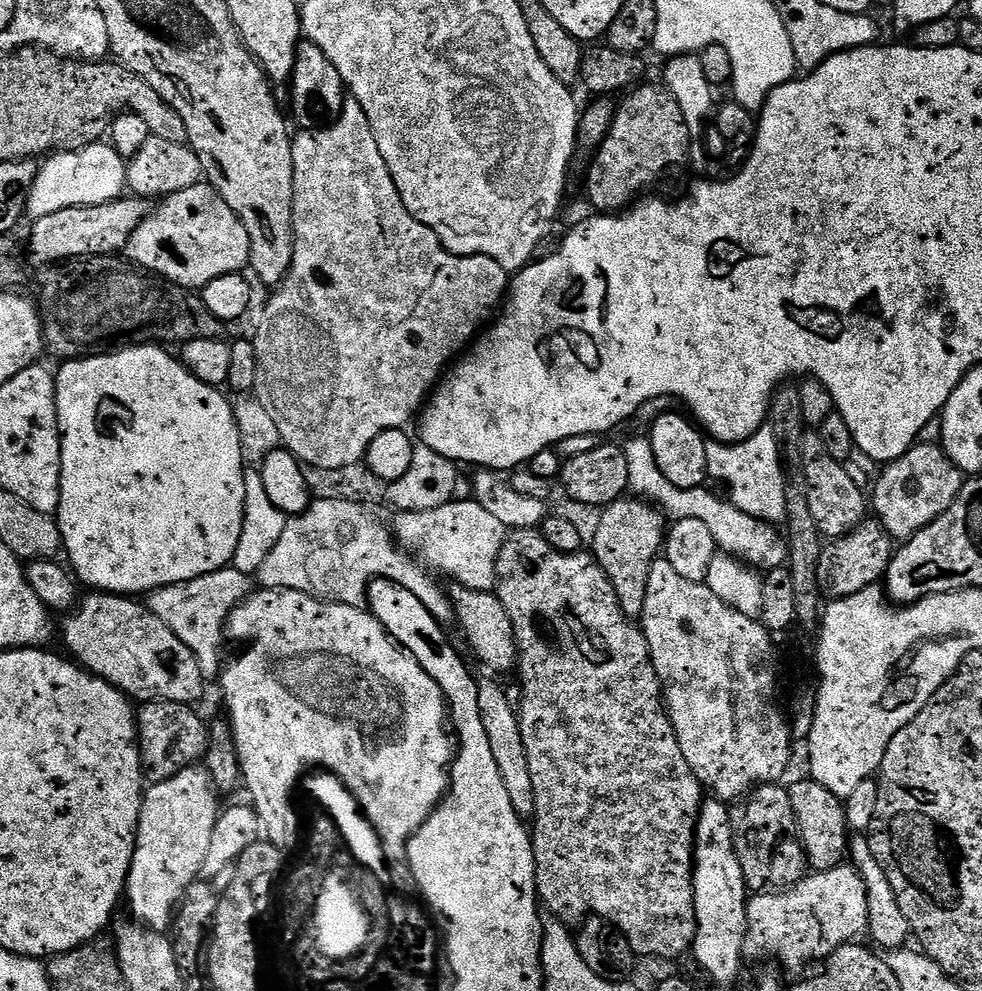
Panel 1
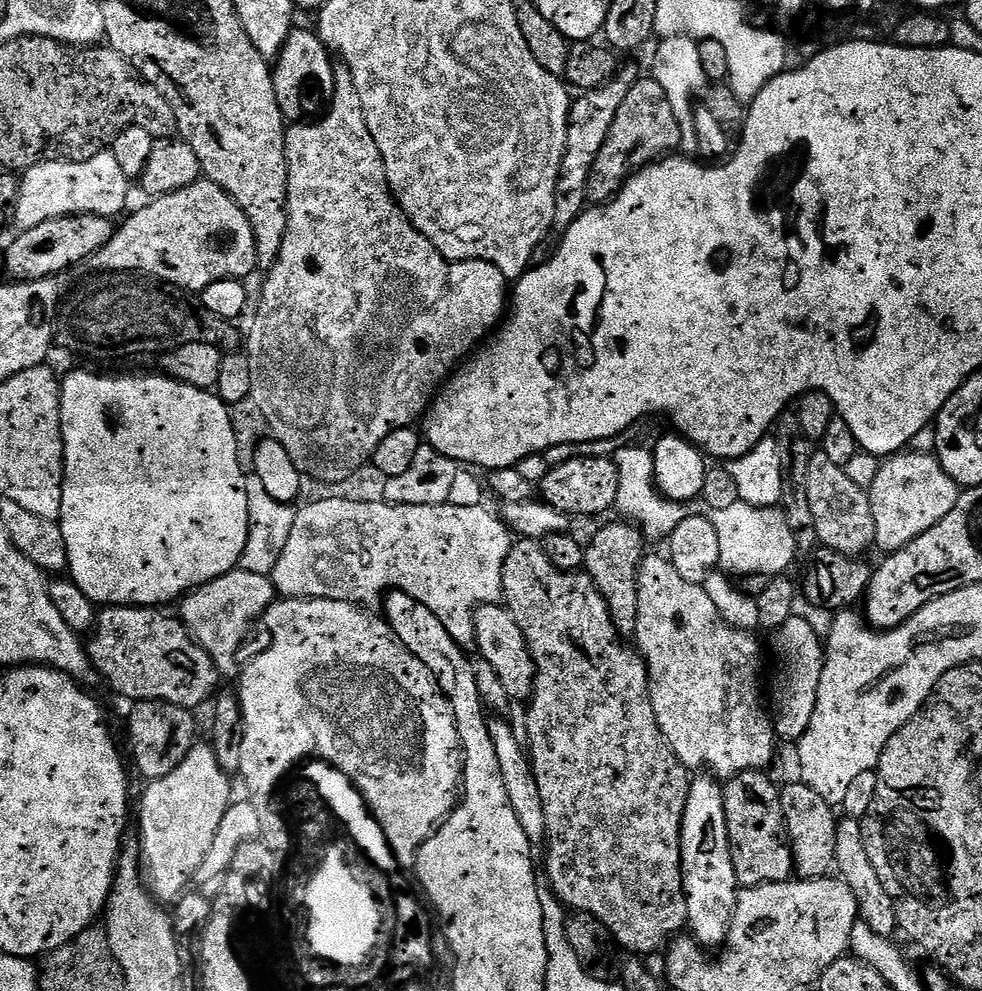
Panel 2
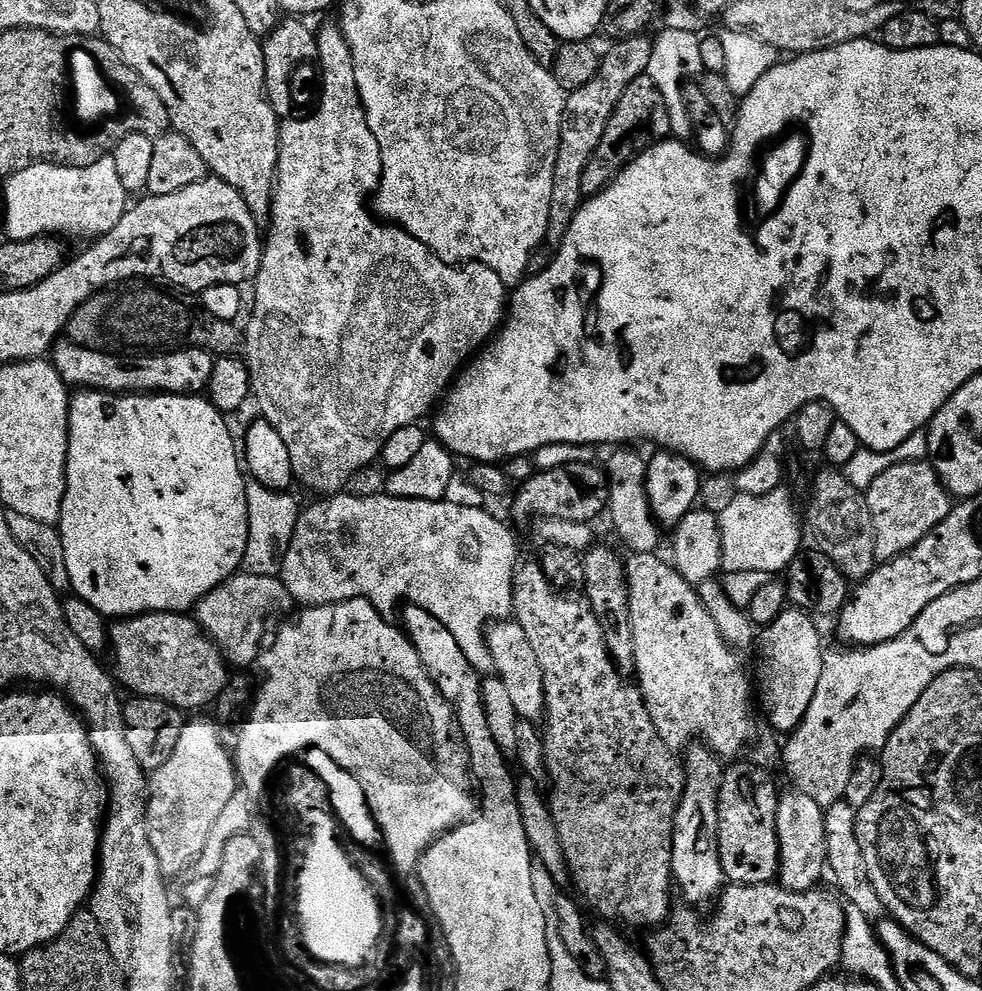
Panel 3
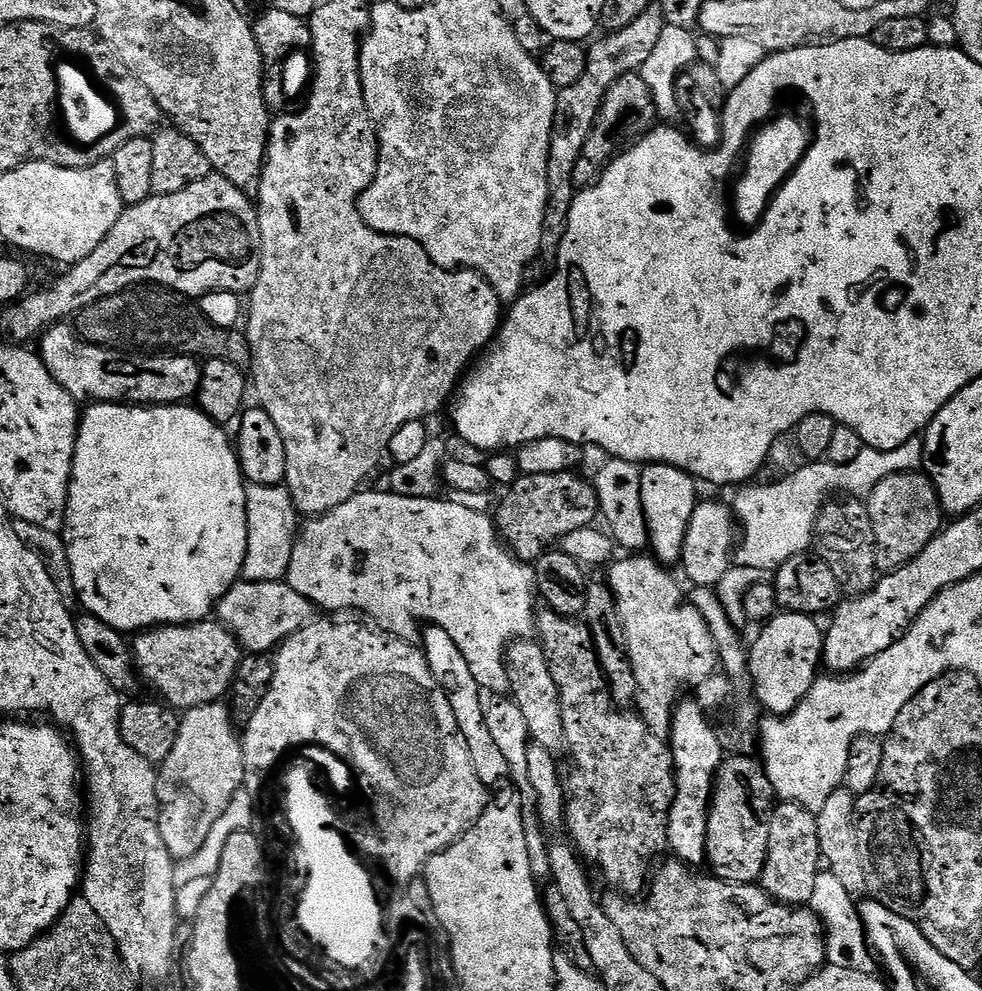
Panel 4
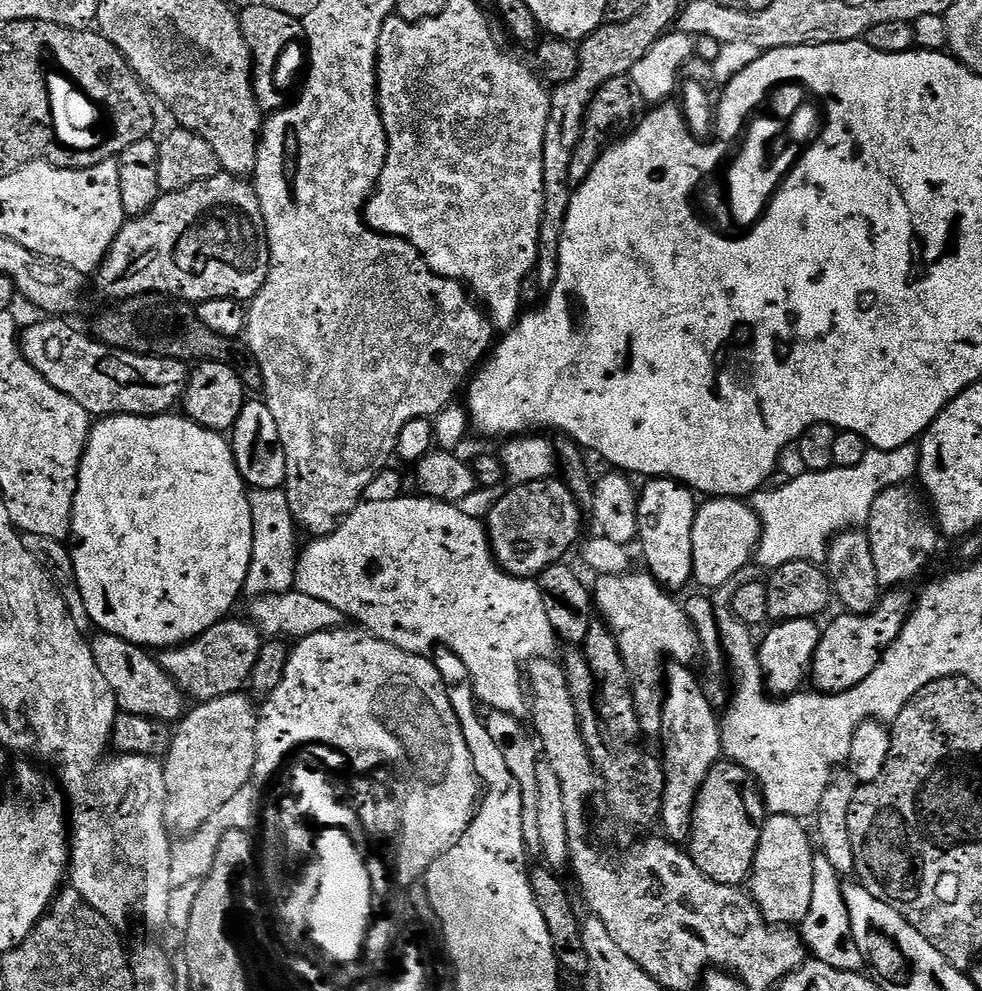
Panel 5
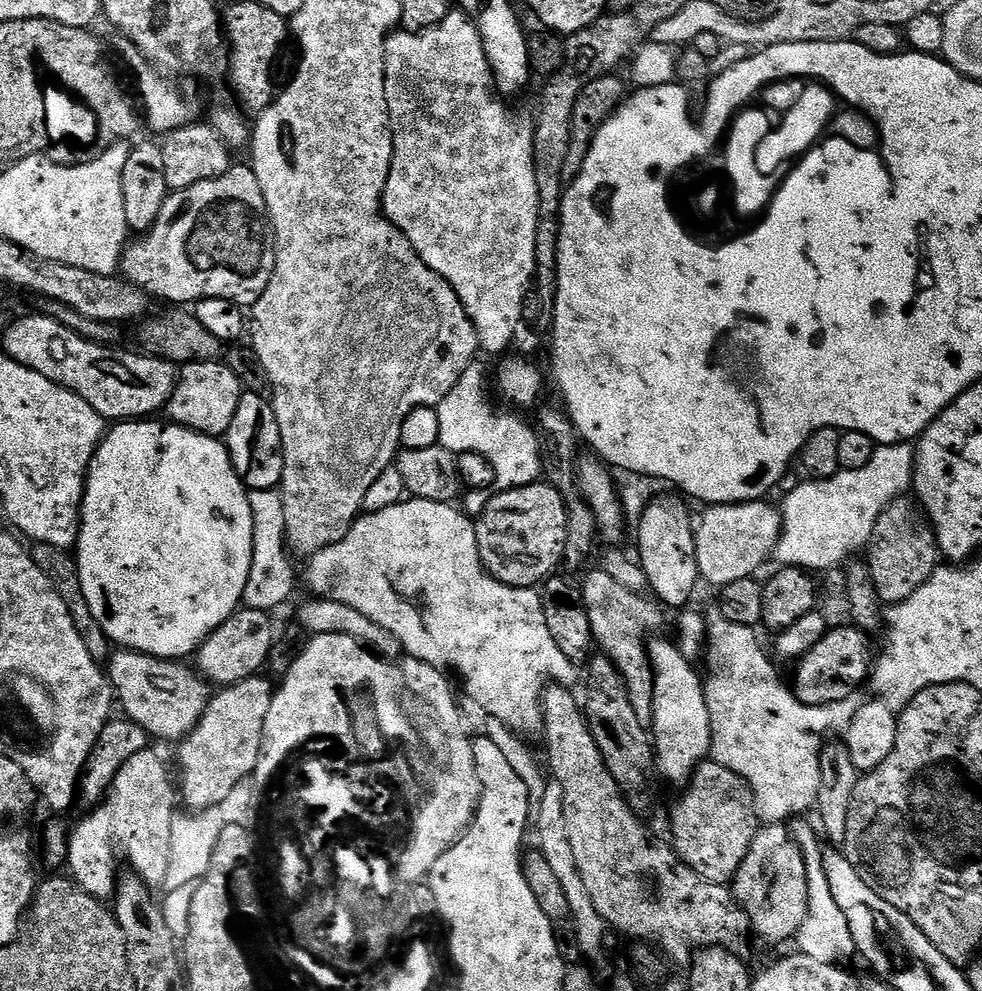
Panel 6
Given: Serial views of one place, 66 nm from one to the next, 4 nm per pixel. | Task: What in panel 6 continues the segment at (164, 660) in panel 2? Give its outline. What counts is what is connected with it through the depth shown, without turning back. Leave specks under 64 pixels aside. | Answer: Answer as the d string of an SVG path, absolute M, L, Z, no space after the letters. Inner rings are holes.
M241 607L218 630L214 630L204 639L204 643L194 653L194 668L212 686L237 684L257 675L260 667L265 667L272 655L272 619L266 612Z

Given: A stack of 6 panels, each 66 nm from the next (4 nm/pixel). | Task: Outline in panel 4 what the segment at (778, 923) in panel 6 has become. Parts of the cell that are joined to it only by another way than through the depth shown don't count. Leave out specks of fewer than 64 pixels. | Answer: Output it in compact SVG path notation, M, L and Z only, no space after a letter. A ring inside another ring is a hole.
M780 802L775 805L767 823L769 826L769 850L759 883L769 896L774 897L781 904L811 905L814 894L814 878L822 870L816 813L806 810L801 804Z

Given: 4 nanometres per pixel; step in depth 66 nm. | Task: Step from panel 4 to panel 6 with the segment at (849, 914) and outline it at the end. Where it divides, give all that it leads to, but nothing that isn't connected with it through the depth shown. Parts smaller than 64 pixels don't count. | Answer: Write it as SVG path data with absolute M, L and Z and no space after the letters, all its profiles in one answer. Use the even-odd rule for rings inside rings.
M808 820L794 821L790 824L790 831L794 842L798 842L802 850L802 858L806 862L806 890L808 891L806 918L795 934L794 944L797 944L795 947L802 955L810 955L817 961L839 965L851 956L855 957L857 950L850 934L850 926L846 926L846 914L842 914L838 902L834 902L834 894L830 894L830 882L827 881L824 870L825 851L820 848L821 837L818 832L816 837L816 832Z

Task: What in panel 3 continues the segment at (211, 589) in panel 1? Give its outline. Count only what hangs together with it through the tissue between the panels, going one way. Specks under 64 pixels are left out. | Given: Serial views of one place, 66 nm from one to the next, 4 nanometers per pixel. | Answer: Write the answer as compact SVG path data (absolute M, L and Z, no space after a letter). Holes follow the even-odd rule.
M241 571L202 597L194 609L194 616L204 634L220 647L229 665L236 670L248 670L252 663L252 667L257 663L258 653L265 643L264 624L270 623L275 616L284 616L288 611L291 613L293 608L290 590L286 590L279 578Z

